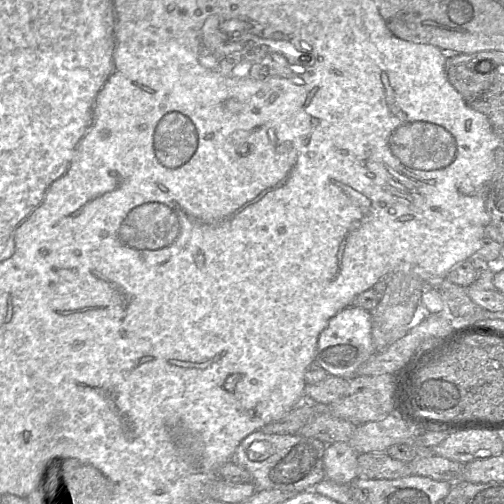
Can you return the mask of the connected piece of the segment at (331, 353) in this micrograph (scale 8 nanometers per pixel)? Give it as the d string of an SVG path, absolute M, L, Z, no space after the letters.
M348 306L327 323L318 337L315 362L330 376L351 379L357 369L375 352L372 338L372 316L360 307Z

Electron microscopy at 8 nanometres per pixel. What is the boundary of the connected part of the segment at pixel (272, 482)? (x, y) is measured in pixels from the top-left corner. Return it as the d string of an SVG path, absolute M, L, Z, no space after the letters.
M255 431L237 447L232 460L247 470L252 477L256 492L280 490L301 493L312 489L325 479L324 454L326 444L300 434L266 434Z

